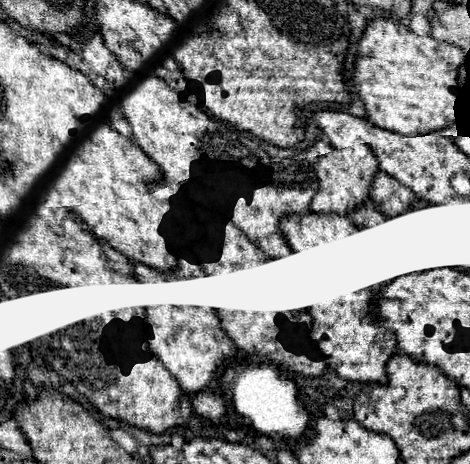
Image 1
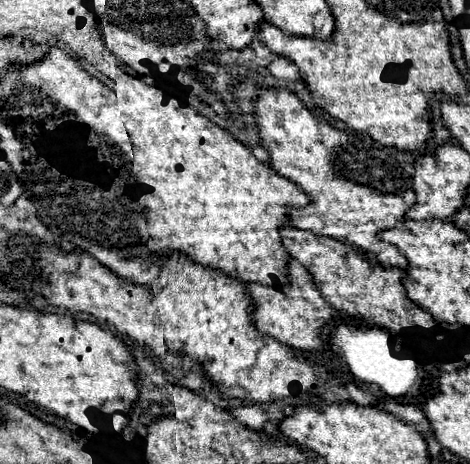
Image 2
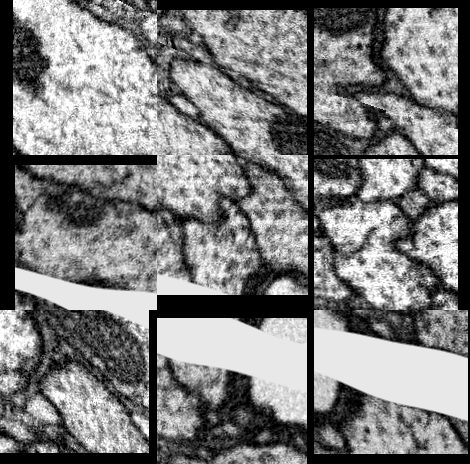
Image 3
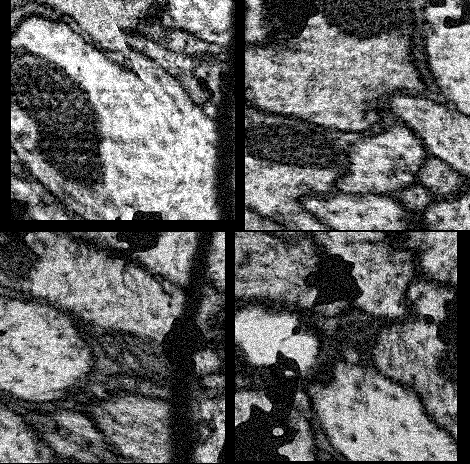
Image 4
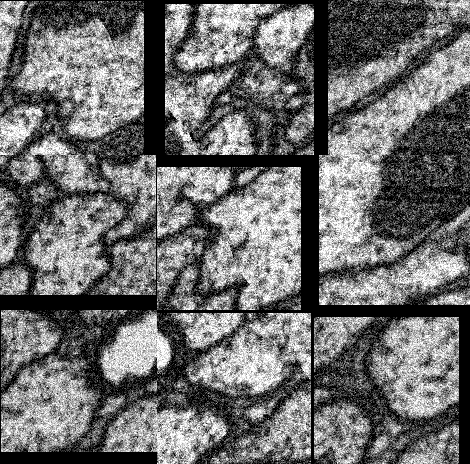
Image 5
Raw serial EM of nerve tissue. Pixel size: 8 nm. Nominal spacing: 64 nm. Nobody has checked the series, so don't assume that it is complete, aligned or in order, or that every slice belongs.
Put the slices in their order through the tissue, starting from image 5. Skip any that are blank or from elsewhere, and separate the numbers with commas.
5, 2, 4, 1, 3

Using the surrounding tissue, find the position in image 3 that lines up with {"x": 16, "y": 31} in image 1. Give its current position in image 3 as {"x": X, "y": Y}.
{"x": 79, "y": 7}

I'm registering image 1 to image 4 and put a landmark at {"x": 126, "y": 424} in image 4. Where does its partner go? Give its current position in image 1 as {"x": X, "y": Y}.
{"x": 53, "y": 437}

